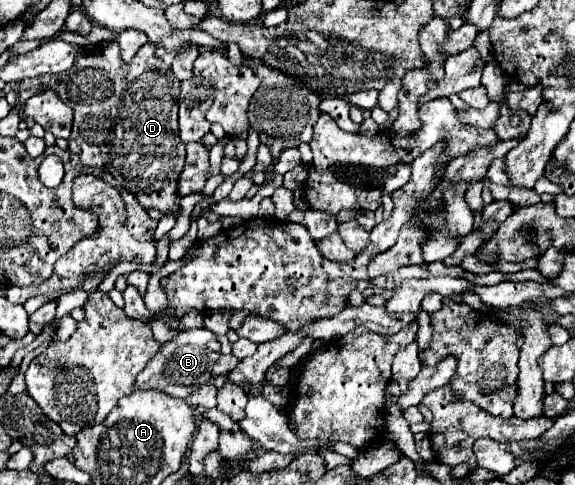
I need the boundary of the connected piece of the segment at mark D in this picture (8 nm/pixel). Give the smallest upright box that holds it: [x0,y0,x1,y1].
[19,42,185,214]

